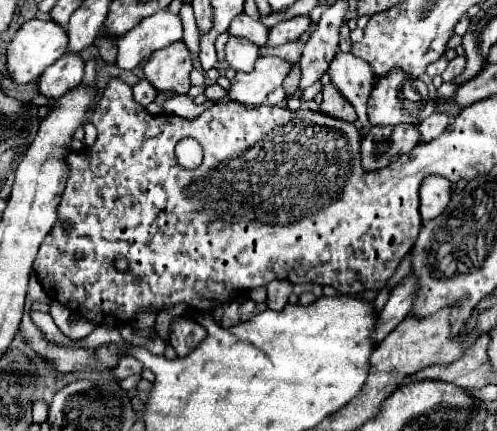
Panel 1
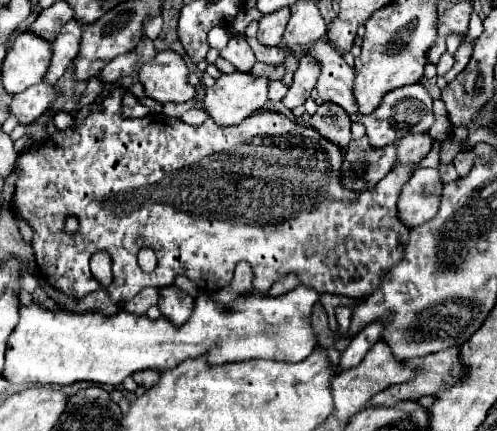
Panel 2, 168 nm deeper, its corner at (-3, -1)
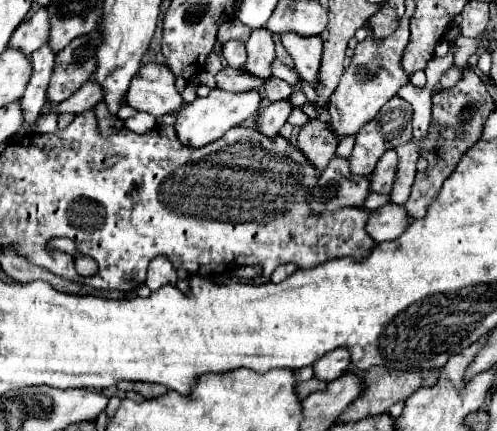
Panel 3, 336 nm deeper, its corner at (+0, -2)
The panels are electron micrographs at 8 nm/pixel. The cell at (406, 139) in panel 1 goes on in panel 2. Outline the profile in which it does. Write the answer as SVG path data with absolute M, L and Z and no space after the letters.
M366 136L360 140L350 140L344 152L342 164L342 186L354 192L370 190L386 176L396 164L396 146L390 144L386 148L374 150Z

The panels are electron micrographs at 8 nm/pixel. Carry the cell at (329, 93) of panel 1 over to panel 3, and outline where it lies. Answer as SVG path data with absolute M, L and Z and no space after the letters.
M323 119L307 121L297 137L297 147L303 149L305 157L315 163L319 171L327 167L327 163L335 157L339 145L339 137L331 131L331 125Z

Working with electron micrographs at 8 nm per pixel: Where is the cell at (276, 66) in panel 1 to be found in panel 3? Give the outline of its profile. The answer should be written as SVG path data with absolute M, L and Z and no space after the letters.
M213 87L207 97L197 97L193 103L187 103L185 107L181 107L175 129L183 143L201 147L201 145L207 145L207 143L223 137L231 127L241 125L245 119L259 115L259 109L261 109L261 95L257 91L231 93L231 91Z

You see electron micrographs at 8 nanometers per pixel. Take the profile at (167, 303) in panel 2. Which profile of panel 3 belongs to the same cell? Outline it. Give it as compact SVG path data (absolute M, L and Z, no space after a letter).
M157 257L149 263L149 271L147 271L147 281L145 285L151 291L161 289L163 285L177 285L177 273L171 267L171 263L165 257Z

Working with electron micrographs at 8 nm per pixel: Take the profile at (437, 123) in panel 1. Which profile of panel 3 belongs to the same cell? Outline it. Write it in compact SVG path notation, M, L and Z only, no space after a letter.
M389 149L379 159L379 165L375 167L375 171L371 173L371 191L389 193L397 177L397 165L399 165L399 155L395 149Z

